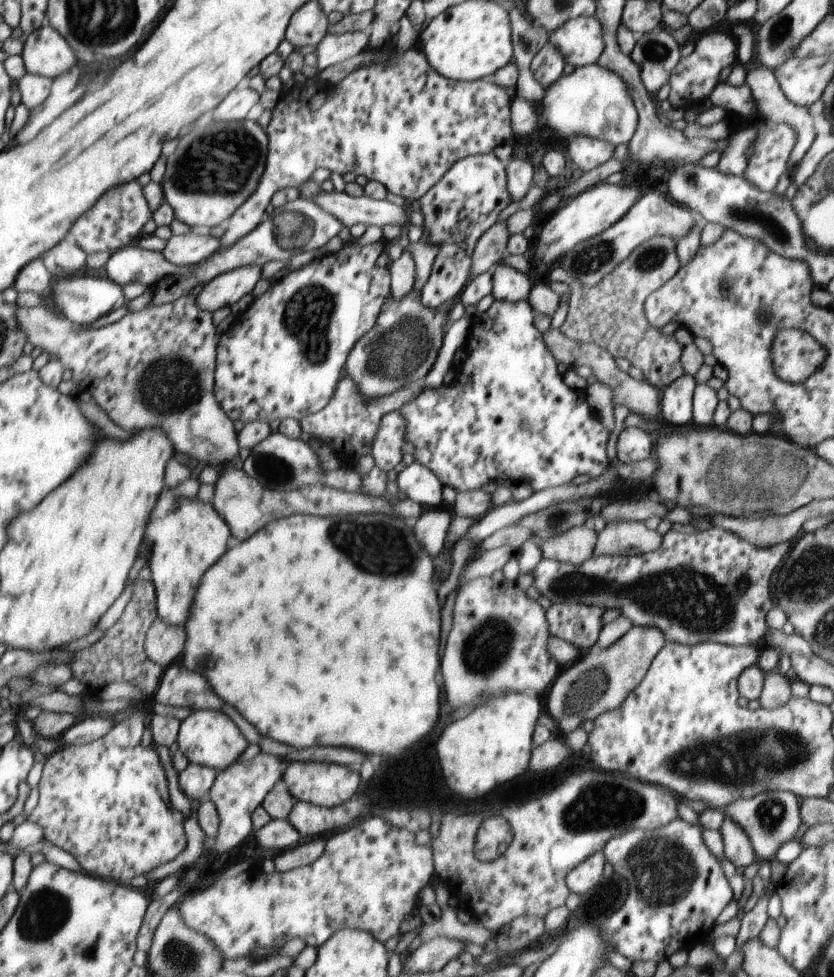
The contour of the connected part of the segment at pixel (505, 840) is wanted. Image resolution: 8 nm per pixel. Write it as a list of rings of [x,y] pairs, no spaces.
[[[502,816],[484,819],[477,831],[474,853],[479,861],[488,863],[505,852],[512,839],[512,830]]]

